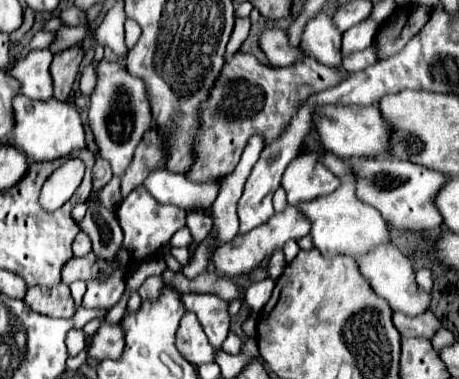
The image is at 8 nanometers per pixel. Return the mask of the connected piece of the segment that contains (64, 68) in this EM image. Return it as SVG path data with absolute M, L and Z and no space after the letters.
M80 44L70 46L62 54L54 56L50 74L54 80L54 98L66 102L70 92L74 92L74 82L80 76L80 62L84 58L84 48Z

